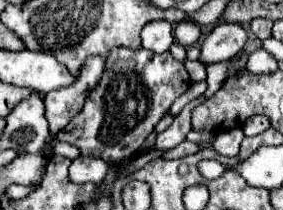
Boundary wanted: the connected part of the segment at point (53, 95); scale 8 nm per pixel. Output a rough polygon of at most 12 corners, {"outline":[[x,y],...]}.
{"outline":[[89,57],[75,85],[45,95],[53,133],[83,109],[105,71]]}

